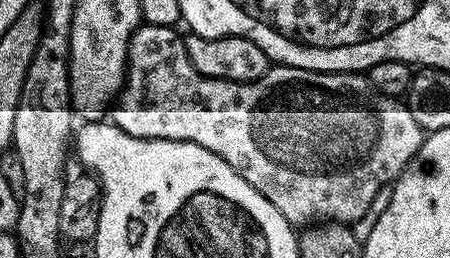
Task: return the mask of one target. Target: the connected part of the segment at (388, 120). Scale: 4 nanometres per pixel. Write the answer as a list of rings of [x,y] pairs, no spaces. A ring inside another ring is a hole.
[[[168,25],[137,26],[133,37],[129,41],[129,67],[125,71],[125,83],[111,109],[111,121],[132,137],[142,137],[152,141],[186,141],[195,143],[223,159],[235,172],[243,175],[259,195],[263,195],[274,205],[294,227],[309,227],[314,223],[336,223],[338,225],[352,226],[353,222],[363,219],[375,199],[386,187],[392,186],[393,182],[401,176],[409,164],[413,162],[421,144],[425,142],[426,130],[419,127],[415,121],[415,115],[411,115],[408,104],[396,97],[388,97],[374,87],[368,76],[360,72],[355,73],[316,73],[310,69],[296,69],[290,65],[274,64],[259,79],[254,81],[224,81],[214,77],[203,77],[195,71],[191,59],[185,50],[185,37],[177,34],[176,28]]]

